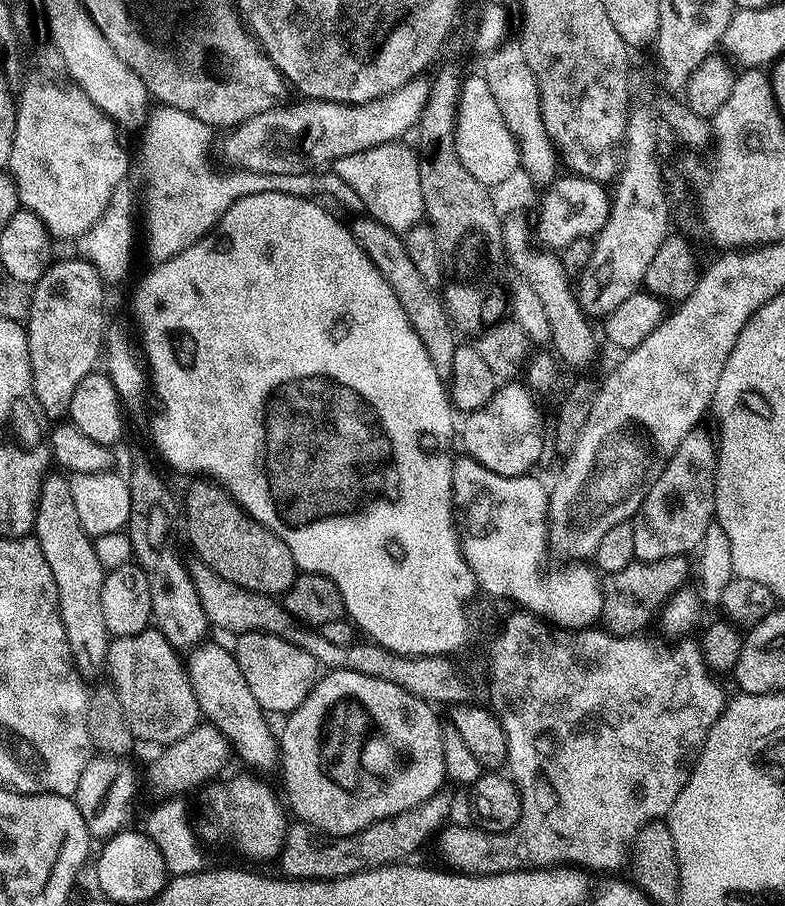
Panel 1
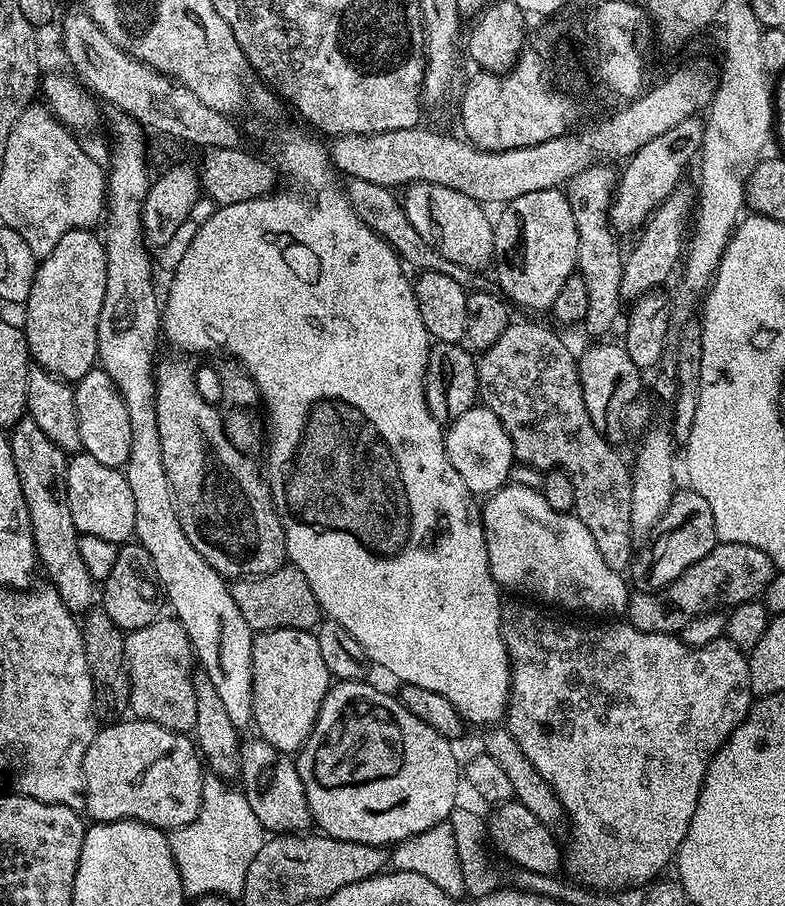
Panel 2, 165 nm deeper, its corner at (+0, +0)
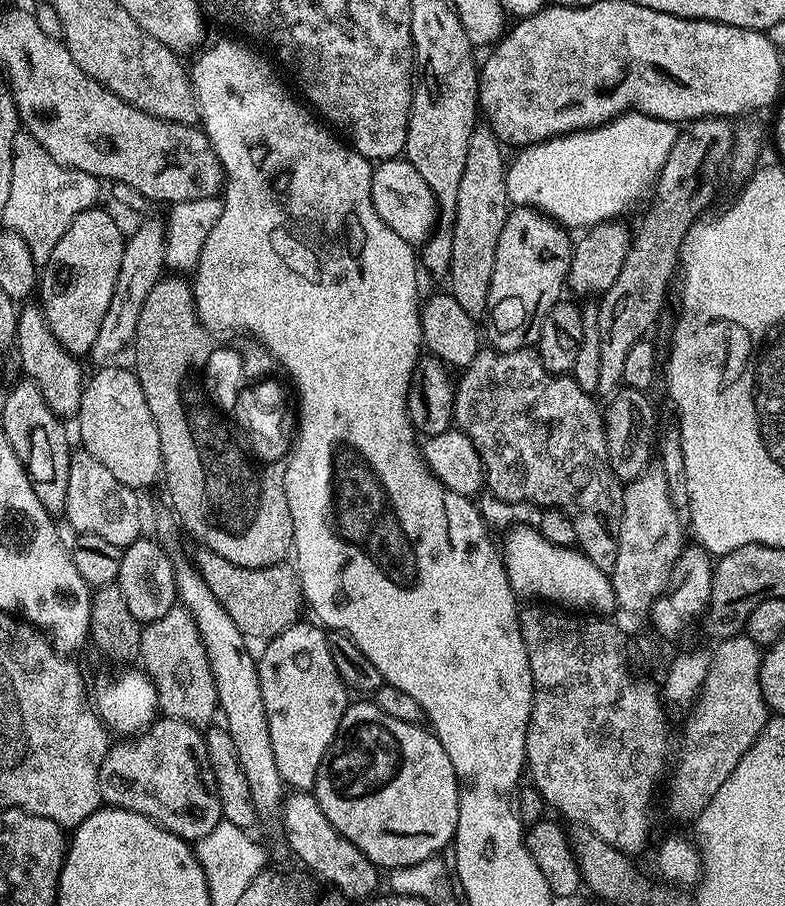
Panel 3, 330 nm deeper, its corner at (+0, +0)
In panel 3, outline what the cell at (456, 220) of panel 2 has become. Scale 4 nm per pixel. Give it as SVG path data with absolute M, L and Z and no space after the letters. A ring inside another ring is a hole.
M407 158L386 159L375 165L372 174L372 201L382 222L386 222L386 226L390 226L390 230L394 230L394 234L398 234L398 238L402 238L407 244L423 245L437 227L436 196L422 178L422 174L414 170Z

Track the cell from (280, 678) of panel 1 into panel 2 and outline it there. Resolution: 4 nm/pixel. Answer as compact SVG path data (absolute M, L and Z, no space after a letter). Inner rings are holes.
M279 628L278 630L270 630L269 632L261 632L253 635L252 638L252 724L257 728L259 739L270 742L270 746L274 746L279 752L287 752L289 754L299 753L300 747L306 742L306 738L310 738L310 730L314 726L314 722L318 718L318 710L322 706L322 702L326 698L330 687L330 677L326 670L326 662L322 662L322 653L318 650L318 642L315 635L311 631L303 632L302 630L294 630L293 628Z

